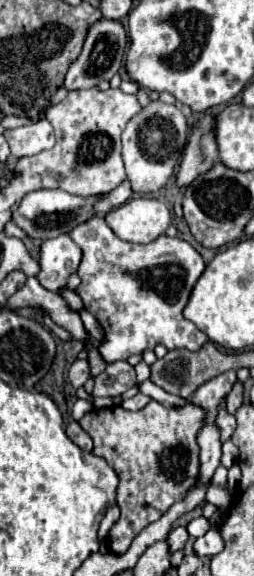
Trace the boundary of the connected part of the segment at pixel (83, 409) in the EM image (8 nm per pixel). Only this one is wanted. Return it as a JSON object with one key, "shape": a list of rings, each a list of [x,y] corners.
{"shape":[[[77,399],[74,403],[71,416],[74,421],[80,421],[80,419],[93,409],[93,404],[87,400]]]}

